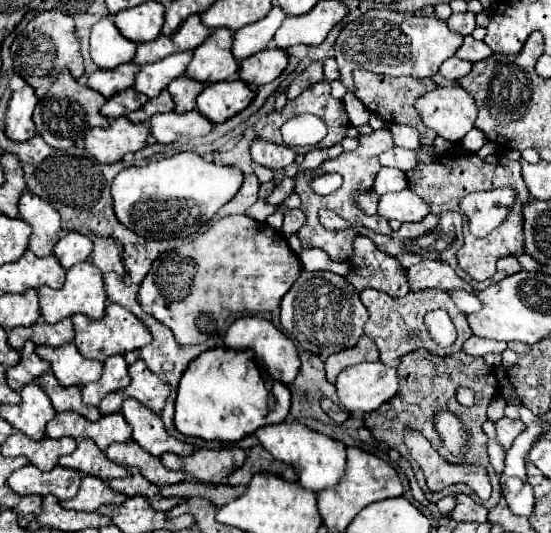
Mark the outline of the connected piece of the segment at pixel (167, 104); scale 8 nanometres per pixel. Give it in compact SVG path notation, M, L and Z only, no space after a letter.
M161 91L159 97L155 99L149 99L139 111L133 111L129 115L129 119L133 123L141 123L141 121L149 121L155 113L167 113L167 111L173 111L173 97L169 95L169 91Z

